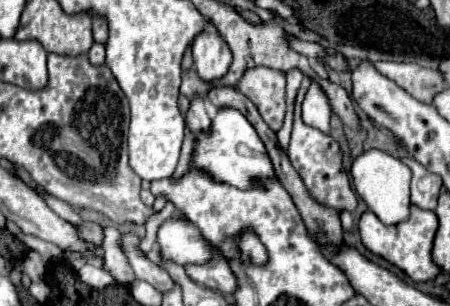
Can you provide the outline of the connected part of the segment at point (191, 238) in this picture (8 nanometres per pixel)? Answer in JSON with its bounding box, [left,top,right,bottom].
[156,220,216,266]

